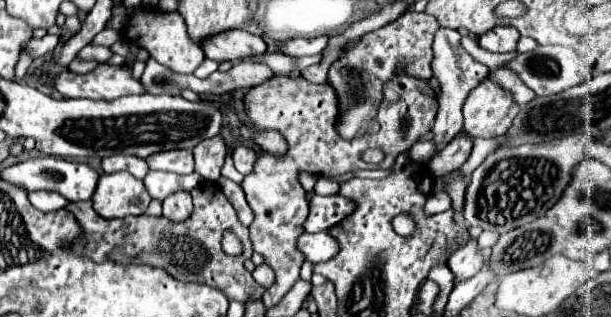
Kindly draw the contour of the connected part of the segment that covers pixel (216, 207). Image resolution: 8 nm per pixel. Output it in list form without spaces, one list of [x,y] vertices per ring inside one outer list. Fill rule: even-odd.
[[[199,184],[193,190],[193,204],[195,210],[191,214],[191,220],[183,224],[171,224],[169,220],[161,218],[151,218],[151,216],[125,216],[119,220],[119,228],[113,230],[113,220],[101,218],[93,208],[91,200],[87,202],[71,202],[67,206],[69,212],[75,214],[77,222],[81,224],[85,236],[79,242],[77,250],[85,252],[91,256],[95,262],[99,260],[113,260],[121,264],[147,264],[155,268],[163,268],[169,272],[173,278],[183,280],[183,282],[197,282],[197,284],[207,284],[211,288],[223,290],[223,294],[229,300],[258,300],[263,296],[265,288],[261,288],[251,272],[245,270],[243,262],[251,258],[253,248],[249,240],[249,230],[239,224],[237,212],[233,210],[231,202],[225,198],[225,194],[217,188],[217,184]],[[223,230],[237,230],[239,240],[243,242],[243,254],[241,256],[227,256],[221,250],[221,234]]]

